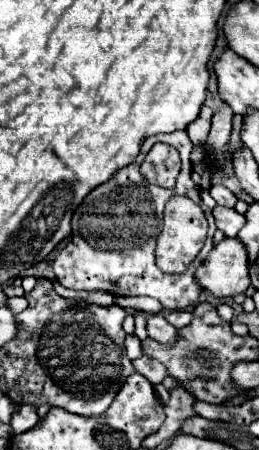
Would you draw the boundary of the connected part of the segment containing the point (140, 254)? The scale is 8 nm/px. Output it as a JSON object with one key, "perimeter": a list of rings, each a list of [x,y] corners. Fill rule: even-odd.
{"perimeter":[[[173,132],[173,134],[158,134],[148,137],[141,146],[138,154],[139,158],[136,158],[137,160],[133,164],[129,164],[127,168],[121,168],[117,172],[117,176],[113,176],[109,182],[105,182],[105,184],[101,184],[101,186],[97,186],[95,190],[89,192],[89,196],[81,202],[81,206],[73,214],[73,232],[71,232],[71,238],[69,238],[67,246],[57,252],[55,262],[53,262],[53,270],[55,270],[55,276],[57,276],[59,284],[63,284],[65,288],[71,288],[71,290],[103,290],[103,292],[109,292],[113,296],[151,296],[151,298],[159,300],[163,304],[163,308],[169,308],[169,310],[185,310],[185,308],[191,308],[199,302],[199,298],[203,294],[203,288],[197,284],[193,274],[207,258],[209,250],[213,248],[213,234],[215,234],[217,228],[215,228],[211,210],[207,206],[203,206],[201,196],[199,196],[201,192],[191,180],[191,170],[193,170],[193,164],[189,160],[191,148],[193,148],[193,144],[191,144],[187,132]],[[157,142],[175,146],[179,150],[179,156],[181,156],[181,174],[179,174],[177,186],[171,188],[171,190],[169,188],[159,188],[159,186],[149,186],[149,182],[143,182],[143,178],[139,174],[139,166],[144,160],[143,155],[146,156]],[[175,194],[189,196],[199,206],[203,206],[203,210],[207,214],[207,220],[209,220],[209,236],[207,236],[207,242],[205,242],[203,250],[199,252],[187,272],[183,272],[183,274],[163,274],[155,266],[155,242],[157,242],[157,236],[161,232],[163,208],[169,202],[169,198],[175,196]]]}

